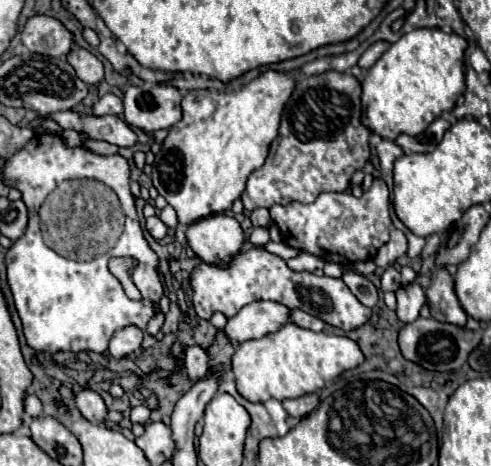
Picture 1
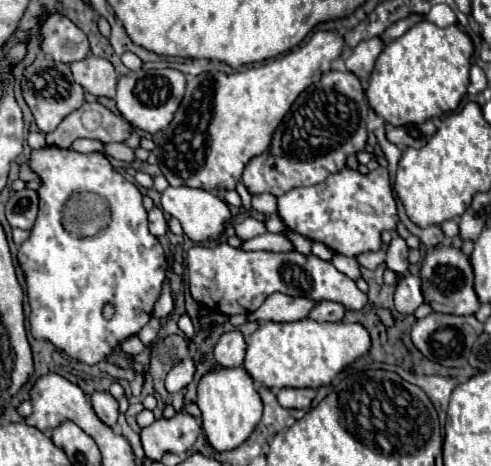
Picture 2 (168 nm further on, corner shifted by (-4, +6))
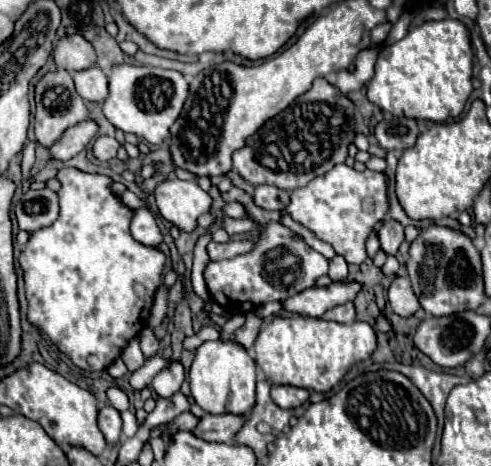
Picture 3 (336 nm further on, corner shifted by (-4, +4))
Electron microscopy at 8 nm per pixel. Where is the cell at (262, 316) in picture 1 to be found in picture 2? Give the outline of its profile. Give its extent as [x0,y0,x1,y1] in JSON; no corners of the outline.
[248,293,314,323]

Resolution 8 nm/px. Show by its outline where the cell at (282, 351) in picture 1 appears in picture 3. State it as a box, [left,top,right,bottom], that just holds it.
[254,315,376,393]

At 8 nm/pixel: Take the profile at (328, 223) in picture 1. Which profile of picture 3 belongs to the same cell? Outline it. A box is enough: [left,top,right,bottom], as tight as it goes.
[288,163,388,265]

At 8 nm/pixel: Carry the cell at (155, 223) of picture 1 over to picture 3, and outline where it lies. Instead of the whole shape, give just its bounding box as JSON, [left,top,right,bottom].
[130,207,162,247]

